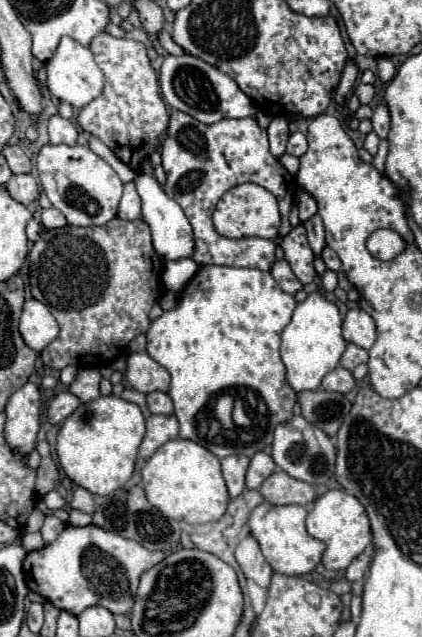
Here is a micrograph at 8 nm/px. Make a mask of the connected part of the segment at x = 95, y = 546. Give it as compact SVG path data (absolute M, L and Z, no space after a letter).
M67 525L51 545L27 553L23 569L29 589L37 591L57 609L79 615L87 607L101 605L111 613L129 615L141 575L163 559L163 553L143 549L137 541L123 539L117 533L99 529L97 525Z

